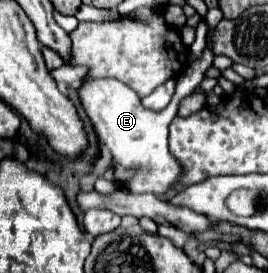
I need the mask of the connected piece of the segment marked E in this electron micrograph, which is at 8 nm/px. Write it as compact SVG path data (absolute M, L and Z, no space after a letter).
M207 47L199 61L191 61L181 71L181 75L179 75L181 83L177 83L177 91L175 91L171 103L159 113L145 109L141 105L141 99L137 97L137 93L117 79L93 79L93 81L81 83L79 97L85 107L85 113L89 115L89 119L95 125L101 145L109 147L113 161L119 167L133 173L133 177L129 179L131 193L151 193L155 197L163 197L183 177L183 165L169 151L169 139L167 139L169 125L171 125L171 119L175 119L175 115L177 115L175 107L179 107L181 99L185 99L187 95L197 91L197 87L201 85L201 81L205 77L205 71L211 65L213 65L213 53Z

